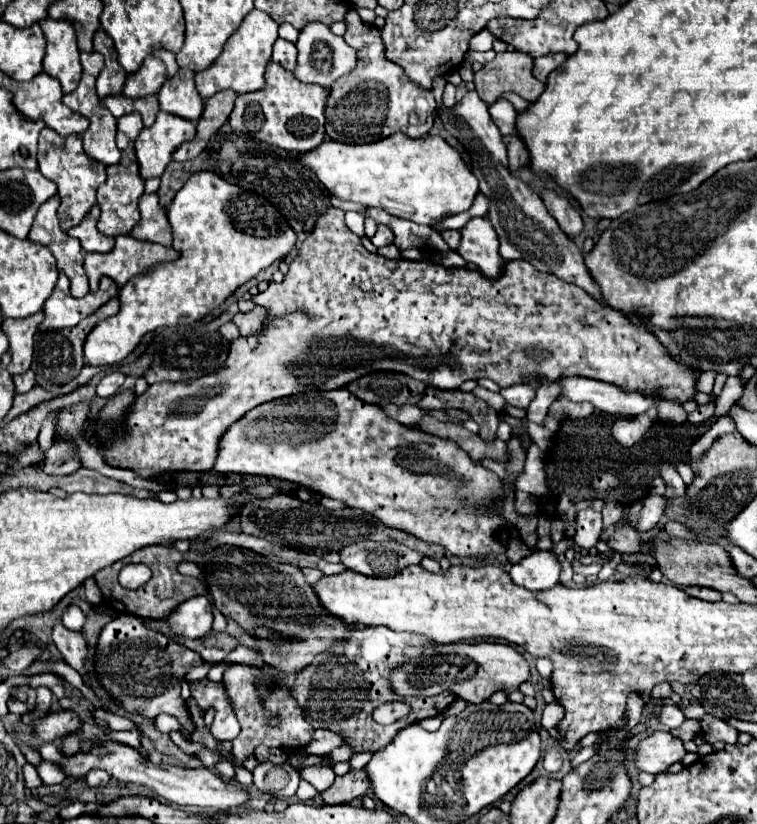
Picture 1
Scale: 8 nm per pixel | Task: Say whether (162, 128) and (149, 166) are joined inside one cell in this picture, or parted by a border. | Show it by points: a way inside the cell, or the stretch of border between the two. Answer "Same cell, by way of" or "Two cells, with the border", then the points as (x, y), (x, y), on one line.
Same cell, by way of (161, 163)

